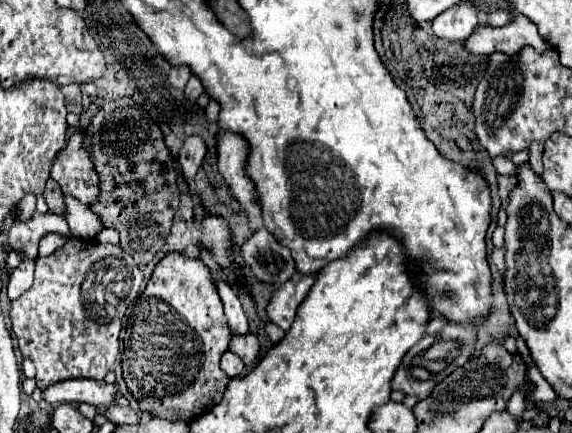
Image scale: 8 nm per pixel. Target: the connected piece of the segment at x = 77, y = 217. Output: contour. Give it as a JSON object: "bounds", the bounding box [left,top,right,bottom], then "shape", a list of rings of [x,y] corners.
{"bounds":[64,197,102,239],"shape":[[[64,197],[66,199],[66,221],[68,221],[68,227],[72,231],[72,235],[80,237],[80,239],[94,239],[102,229],[102,221],[92,215],[90,207],[76,201],[74,197]]]}

